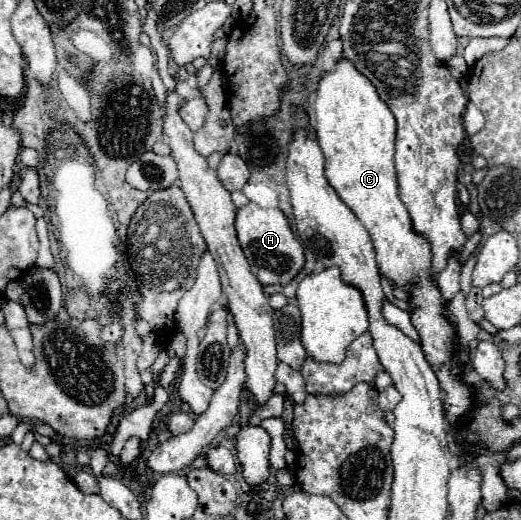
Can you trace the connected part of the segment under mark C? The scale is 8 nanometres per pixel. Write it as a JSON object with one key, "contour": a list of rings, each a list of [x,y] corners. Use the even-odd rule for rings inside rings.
{"contour":[[[341,58],[335,62],[331,72],[325,72],[319,80],[319,90],[315,96],[315,122],[319,146],[325,154],[325,176],[335,188],[339,198],[351,208],[351,212],[367,228],[381,274],[385,274],[395,286],[415,286],[411,288],[413,304],[413,324],[421,332],[421,346],[425,358],[433,366],[441,388],[447,392],[443,408],[449,422],[457,422],[473,406],[473,390],[461,382],[461,368],[453,362],[453,352],[445,348],[449,336],[455,328],[443,316],[445,304],[437,296],[437,286],[429,276],[431,248],[425,238],[413,232],[411,218],[397,194],[397,174],[393,166],[395,154],[395,116],[389,106],[379,98],[377,88],[367,76],[363,76],[351,60]]]}

